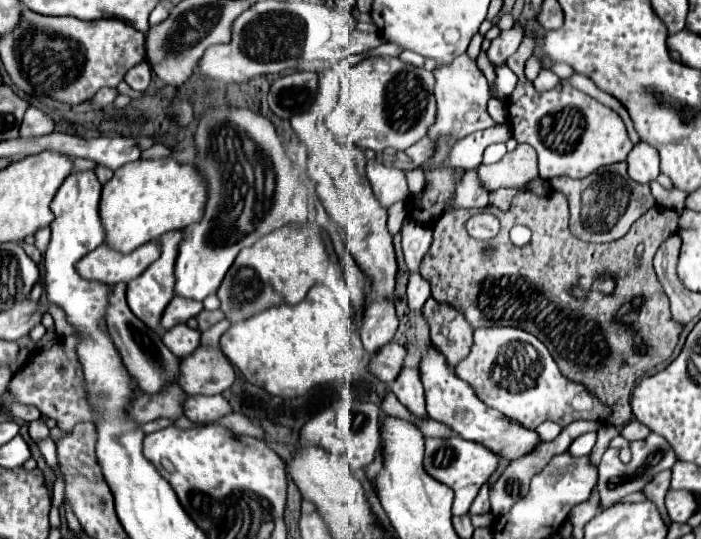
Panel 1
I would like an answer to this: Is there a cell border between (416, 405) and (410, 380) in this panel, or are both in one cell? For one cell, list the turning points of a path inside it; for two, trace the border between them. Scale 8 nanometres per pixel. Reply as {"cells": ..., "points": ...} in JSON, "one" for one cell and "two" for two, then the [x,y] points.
{"cells":"one","points":[[414,403]]}

